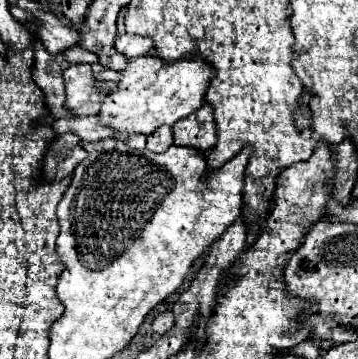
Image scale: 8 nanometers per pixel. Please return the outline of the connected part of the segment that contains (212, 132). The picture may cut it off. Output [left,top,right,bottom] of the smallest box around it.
[172,104,216,152]

